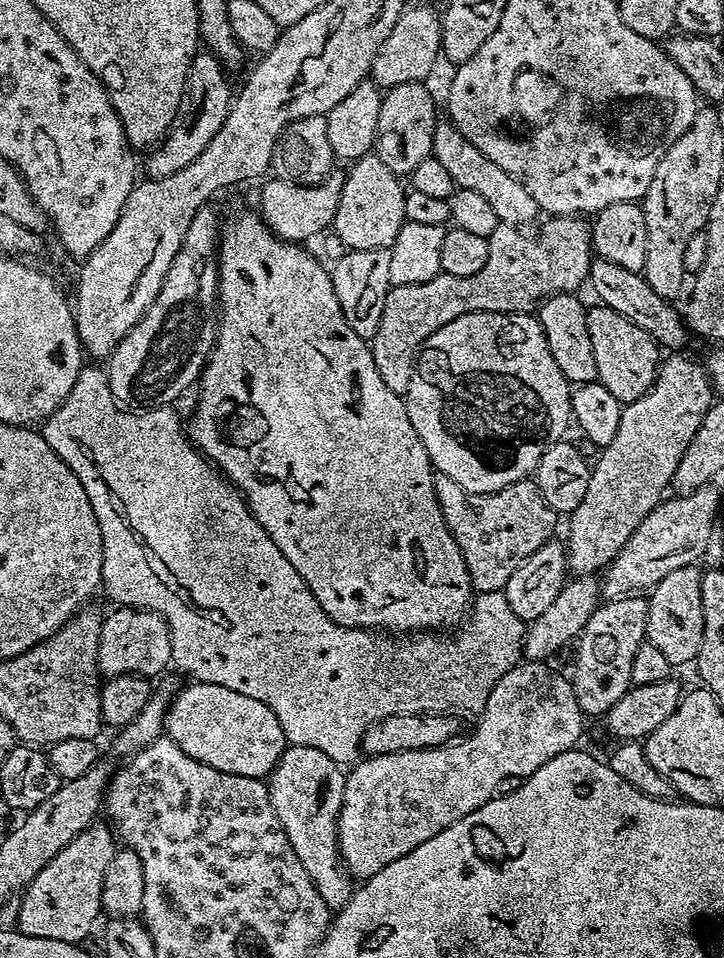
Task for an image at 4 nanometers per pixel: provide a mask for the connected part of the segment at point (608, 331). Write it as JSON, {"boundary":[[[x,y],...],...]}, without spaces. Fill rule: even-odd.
{"boundary":[[[595,307],[587,309],[584,321],[594,354],[596,374],[599,383],[606,386],[608,393],[617,401],[624,402],[630,396],[628,376],[649,375],[648,377],[651,377],[657,371],[658,359],[656,360],[655,348],[657,345],[647,332],[644,332],[634,322],[627,320],[622,314],[607,307]]]}

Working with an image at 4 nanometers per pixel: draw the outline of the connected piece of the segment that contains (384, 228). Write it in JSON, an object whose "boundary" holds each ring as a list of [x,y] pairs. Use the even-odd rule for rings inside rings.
{"boundary":[[[374,154],[356,157],[351,161],[349,168],[352,169],[343,173],[344,185],[332,214],[331,231],[336,231],[337,238],[349,249],[369,249],[371,246],[376,246],[372,244],[382,243],[383,245],[391,241],[404,220],[405,191],[400,190],[401,181]]]}

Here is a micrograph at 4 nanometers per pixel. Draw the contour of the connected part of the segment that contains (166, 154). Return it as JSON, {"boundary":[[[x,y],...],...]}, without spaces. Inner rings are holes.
{"boundary":[[[207,50],[197,51],[196,55],[192,58],[190,68],[194,76],[196,72],[196,84],[204,91],[204,101],[201,102],[200,109],[197,110],[196,117],[192,120],[192,129],[189,130],[188,136],[180,137],[169,135],[166,143],[160,146],[165,146],[165,148],[157,147],[151,153],[153,156],[148,160],[147,172],[147,175],[151,179],[166,178],[170,174],[182,170],[182,166],[190,166],[190,162],[194,162],[196,155],[208,145],[210,138],[214,138],[214,134],[218,134],[222,122],[226,122],[228,105],[232,103],[233,93],[231,91],[228,92],[227,82],[220,77],[222,68],[216,57]]]}

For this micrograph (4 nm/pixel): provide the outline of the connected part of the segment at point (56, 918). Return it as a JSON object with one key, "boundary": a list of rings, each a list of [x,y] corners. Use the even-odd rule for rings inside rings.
{"boundary":[[[91,828],[74,837],[65,848],[58,850],[58,854],[54,854],[54,858],[45,860],[40,872],[33,875],[27,888],[23,889],[19,931],[27,936],[76,942],[91,926],[96,911],[102,908],[104,868],[118,851],[117,845],[112,845],[110,829]]]}

